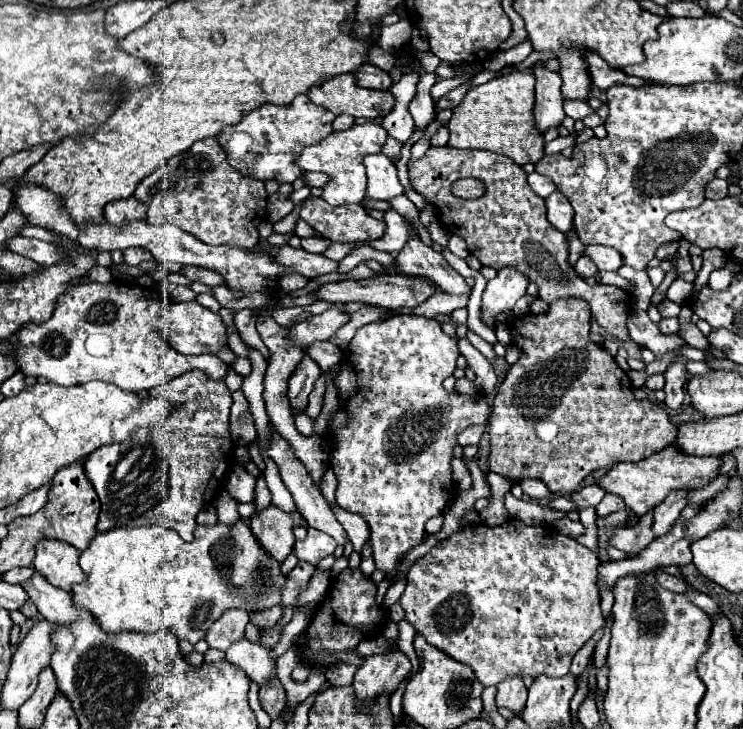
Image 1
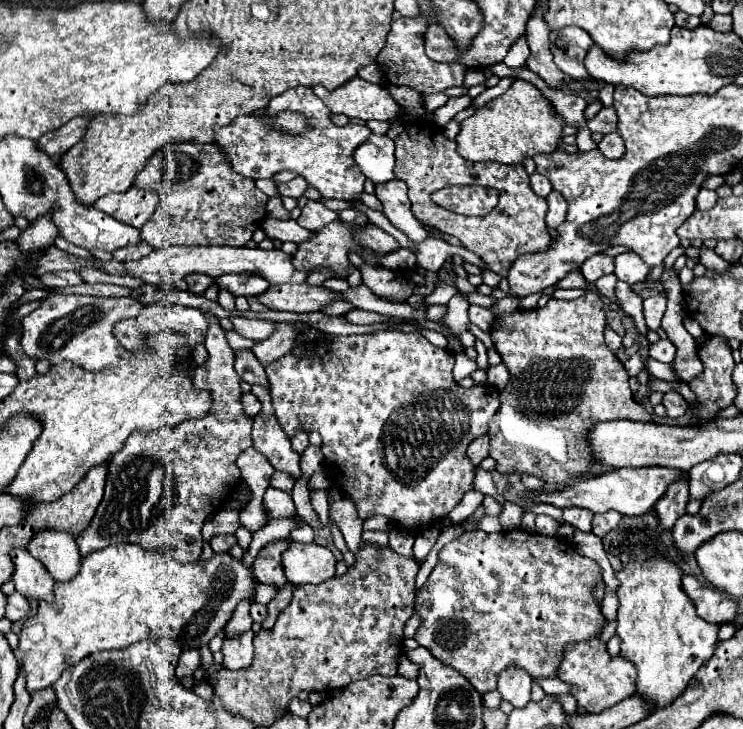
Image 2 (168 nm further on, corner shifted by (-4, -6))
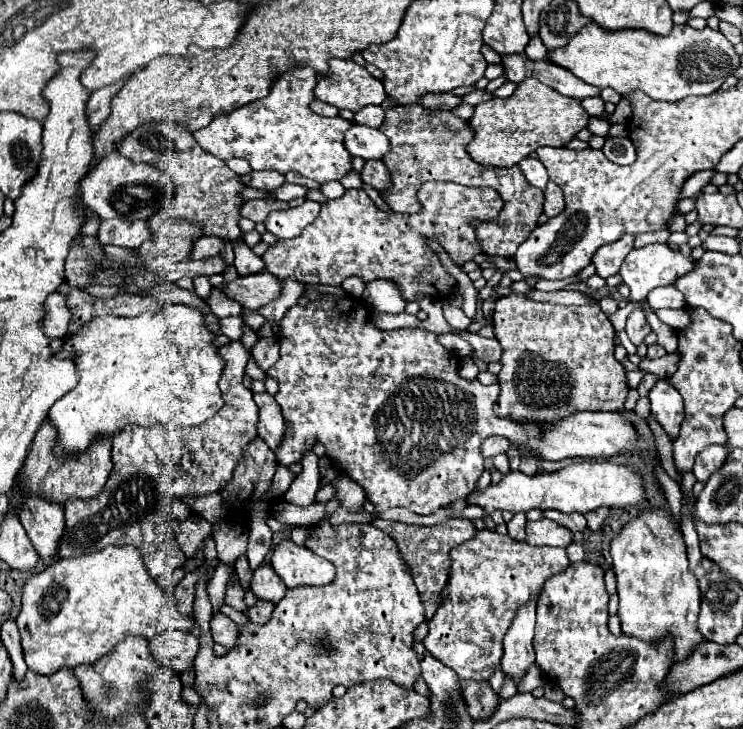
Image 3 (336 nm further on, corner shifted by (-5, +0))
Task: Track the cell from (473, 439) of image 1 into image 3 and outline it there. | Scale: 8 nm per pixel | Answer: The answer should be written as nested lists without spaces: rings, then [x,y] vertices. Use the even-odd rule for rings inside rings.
[[[487,436],[481,444],[481,454],[483,458],[493,458],[497,454],[503,454],[509,448],[509,440],[503,436]]]

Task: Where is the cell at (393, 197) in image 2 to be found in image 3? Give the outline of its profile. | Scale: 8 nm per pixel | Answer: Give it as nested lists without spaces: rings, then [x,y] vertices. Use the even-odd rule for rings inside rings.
[[[367,160],[365,168],[361,172],[361,178],[365,184],[369,184],[371,188],[375,188],[381,196],[389,190],[391,186],[391,178],[389,178],[389,170],[383,162],[379,160]]]

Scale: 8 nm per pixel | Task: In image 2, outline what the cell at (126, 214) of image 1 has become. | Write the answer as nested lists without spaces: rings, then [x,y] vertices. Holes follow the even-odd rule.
[[[132,186],[126,192],[106,194],[104,198],[98,198],[92,206],[128,226],[140,228],[154,214],[158,198],[154,190],[140,190],[138,186]]]

